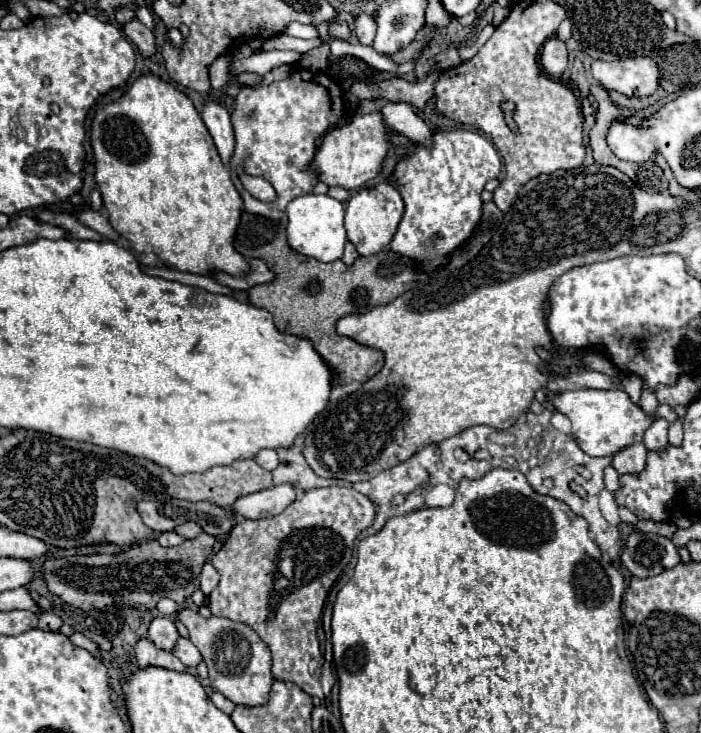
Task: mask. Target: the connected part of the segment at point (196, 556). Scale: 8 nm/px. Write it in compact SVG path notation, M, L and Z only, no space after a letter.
M202 531L196 539L186 539L182 545L168 549L160 547L154 539L142 545L132 545L128 551L116 555L104 553L46 559L44 579L54 595L58 595L64 603L84 611L102 609L116 603L150 611L162 597L170 597L182 605L200 587L200 571L210 559L214 543L216 539Z

